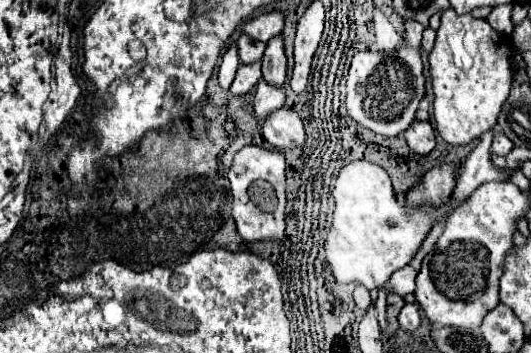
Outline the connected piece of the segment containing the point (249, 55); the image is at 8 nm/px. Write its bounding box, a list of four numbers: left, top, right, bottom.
[237,33,265,63]

